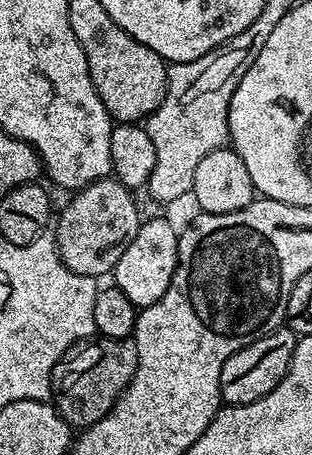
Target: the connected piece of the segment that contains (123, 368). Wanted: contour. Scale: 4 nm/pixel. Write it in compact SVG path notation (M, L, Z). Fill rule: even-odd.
M91 337L81 343L74 344L50 374L50 389L53 392L52 402L54 408L64 417L64 421L74 429L91 427L96 421L100 421L105 415L110 414L112 405L124 393L124 389L132 381L132 377L138 368L138 354L133 338L129 339L103 339Z

